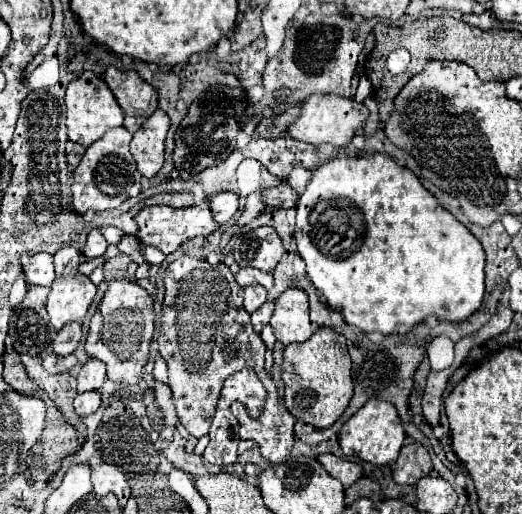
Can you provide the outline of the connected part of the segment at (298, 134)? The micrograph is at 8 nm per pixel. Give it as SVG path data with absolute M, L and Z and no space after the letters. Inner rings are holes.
M310 95L304 103L302 103L302 115L298 121L294 121L288 127L288 135L310 143L310 145L322 145L322 143L330 143L334 147L346 147L350 143L350 139L354 137L356 129L362 127L368 119L370 111L364 103L358 103L350 97L340 97L340 95Z

